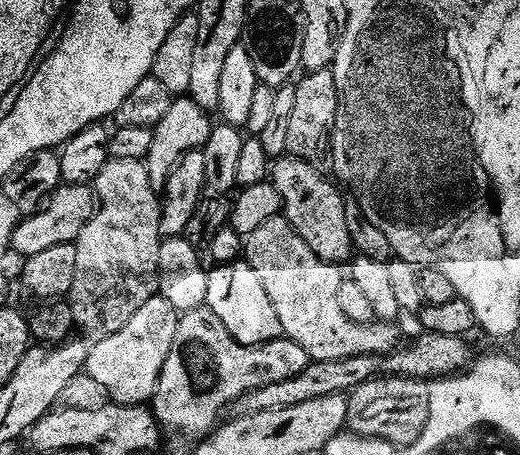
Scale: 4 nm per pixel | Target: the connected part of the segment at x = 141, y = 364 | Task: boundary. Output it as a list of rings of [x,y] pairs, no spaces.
[[[154,295],[131,315],[131,320],[115,335],[92,342],[85,372],[107,390],[110,402],[115,405],[145,405],[152,402],[159,387],[159,375],[167,355],[171,355],[171,343],[175,343],[175,331],[179,314],[167,299]]]

